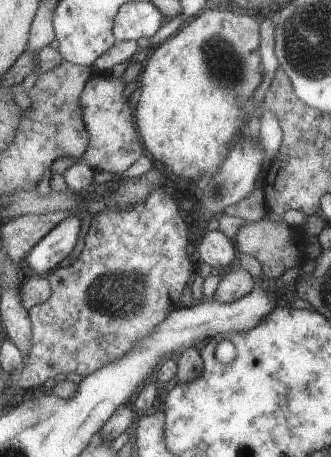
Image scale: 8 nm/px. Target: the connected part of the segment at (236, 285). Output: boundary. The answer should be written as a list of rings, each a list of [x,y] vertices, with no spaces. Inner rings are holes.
[[[233,267],[224,271],[212,300],[219,303],[235,302],[249,294],[256,285],[253,277],[246,270]]]

